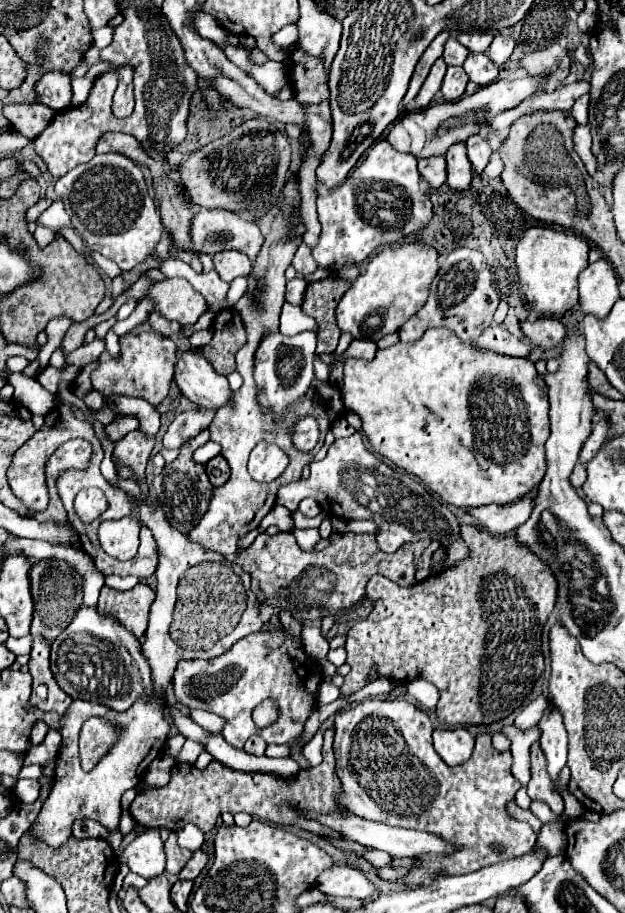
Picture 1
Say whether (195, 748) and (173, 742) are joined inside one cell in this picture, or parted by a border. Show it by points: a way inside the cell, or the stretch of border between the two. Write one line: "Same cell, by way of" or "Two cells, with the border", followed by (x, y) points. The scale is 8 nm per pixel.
Two cells, with the border (179, 763), (178, 758), (182, 750), (182, 746), (184, 746), (185, 739)

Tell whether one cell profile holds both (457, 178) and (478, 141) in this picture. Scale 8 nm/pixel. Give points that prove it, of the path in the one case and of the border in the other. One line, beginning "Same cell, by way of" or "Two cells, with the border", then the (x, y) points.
Two cells, with the border (466, 143), (467, 155), (472, 165), (473, 175)

